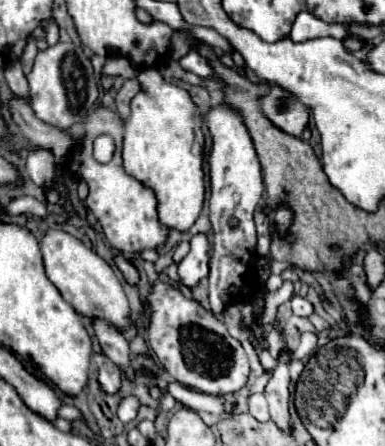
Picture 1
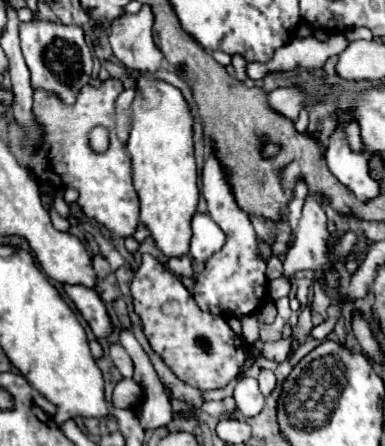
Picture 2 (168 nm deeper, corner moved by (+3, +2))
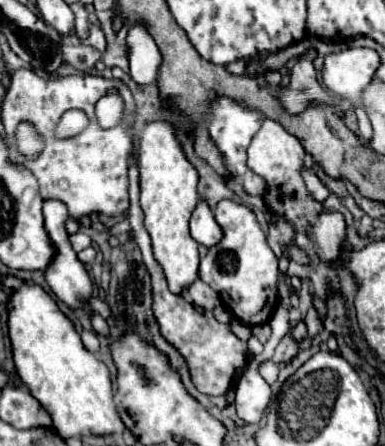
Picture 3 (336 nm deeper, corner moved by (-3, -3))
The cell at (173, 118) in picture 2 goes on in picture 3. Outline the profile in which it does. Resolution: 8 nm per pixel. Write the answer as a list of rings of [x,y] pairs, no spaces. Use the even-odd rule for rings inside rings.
[[[152,121],[144,127],[138,147],[140,169],[140,205],[144,211],[144,227],[150,233],[156,261],[162,265],[168,285],[174,293],[182,293],[196,277],[200,264],[199,244],[190,237],[188,219],[198,205],[198,171],[188,161],[172,123]]]

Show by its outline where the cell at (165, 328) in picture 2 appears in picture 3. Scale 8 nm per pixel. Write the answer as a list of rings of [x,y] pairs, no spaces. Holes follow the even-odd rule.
[[[132,157],[132,161],[130,161],[130,209],[128,209],[128,221],[132,225],[134,239],[136,239],[138,247],[140,247],[140,251],[142,251],[144,267],[146,267],[146,271],[150,275],[150,283],[152,283],[152,311],[154,311],[156,323],[160,325],[160,335],[172,347],[176,347],[180,351],[180,355],[186,359],[192,383],[194,383],[194,387],[200,393],[206,393],[206,395],[226,395],[230,391],[234,375],[238,371],[242,371],[246,367],[246,363],[248,363],[248,347],[236,335],[230,333],[228,325],[218,323],[212,313],[196,309],[192,303],[184,301],[182,295],[176,295],[176,293],[172,293],[168,289],[168,283],[164,279],[162,267],[158,265],[158,261],[154,261],[152,245],[150,245],[150,235],[144,229],[144,213],[142,213],[142,207],[140,207],[138,199],[140,199],[140,173],[138,173],[136,159]]]

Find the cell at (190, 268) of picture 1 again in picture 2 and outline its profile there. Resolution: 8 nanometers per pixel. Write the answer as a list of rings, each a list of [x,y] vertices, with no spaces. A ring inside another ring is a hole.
[[[196,212],[192,216],[192,242],[190,242],[190,256],[198,262],[204,262],[212,252],[218,252],[224,246],[224,232],[220,226],[210,220],[204,212]]]

